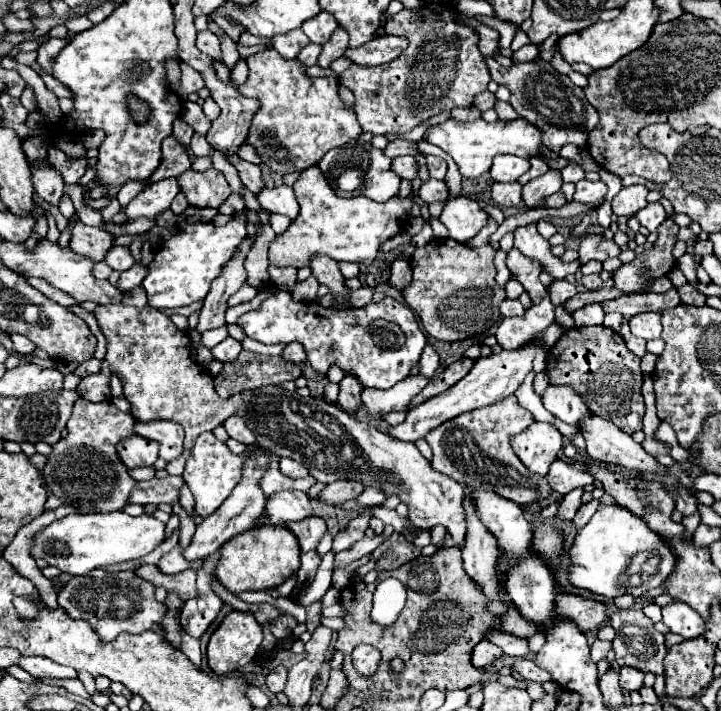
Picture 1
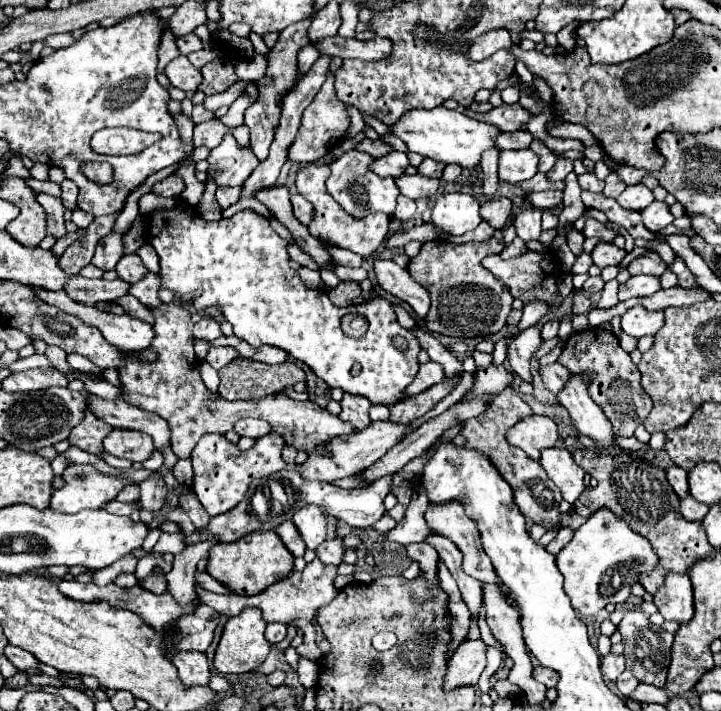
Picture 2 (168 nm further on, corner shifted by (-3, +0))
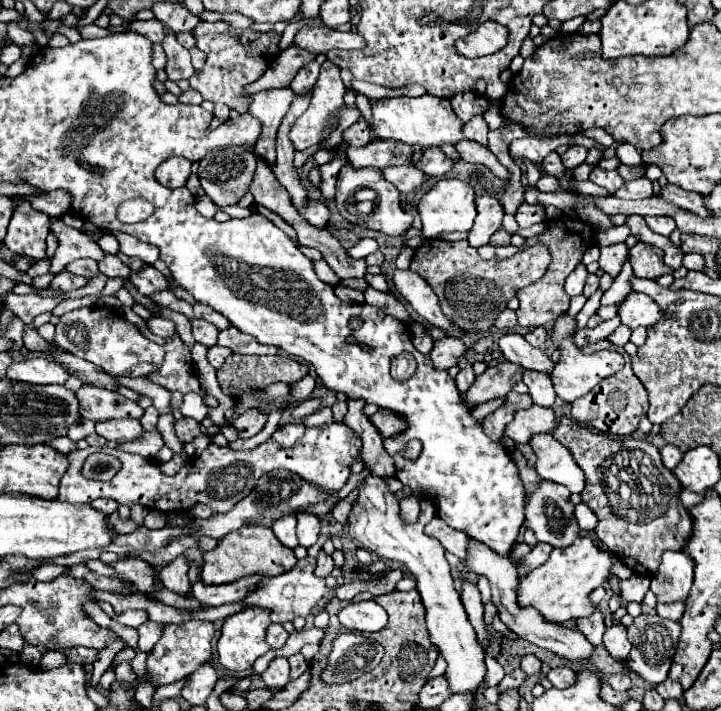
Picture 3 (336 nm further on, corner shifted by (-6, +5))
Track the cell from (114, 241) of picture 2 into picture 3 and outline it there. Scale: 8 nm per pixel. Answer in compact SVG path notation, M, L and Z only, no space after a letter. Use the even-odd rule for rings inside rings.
M105 254L105 258L99 262L99 270L105 274L105 276L109 276L109 278L113 278L113 276L123 276L123 278L127 278L129 276L129 272L131 272L131 268L127 266L127 264L123 264L117 256L113 256L113 254Z

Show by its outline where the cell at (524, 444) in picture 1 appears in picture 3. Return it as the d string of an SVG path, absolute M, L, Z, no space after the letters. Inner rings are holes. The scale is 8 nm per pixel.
M533 406L529 410L519 410L513 418L513 422L509 422L505 436L509 436L513 442L523 442L529 444L529 440L535 434L543 434L543 432L551 432L555 428L555 414L551 408L541 408L541 406Z

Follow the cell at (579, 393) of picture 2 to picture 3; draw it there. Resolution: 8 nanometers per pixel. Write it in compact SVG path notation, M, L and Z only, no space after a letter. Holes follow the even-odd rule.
M563 316L555 322L553 330L551 330L551 338L553 338L553 344L557 348L561 348L561 358L551 374L551 380L553 380L553 386L555 386L555 392L557 396L563 400L563 402L575 402L583 396L587 396L603 378L607 378L609 374L615 374L623 368L623 356L617 354L615 350L609 352L609 350L601 350L601 352L595 352L595 354L581 354L581 350L571 342L571 336L575 332L575 318L571 316Z

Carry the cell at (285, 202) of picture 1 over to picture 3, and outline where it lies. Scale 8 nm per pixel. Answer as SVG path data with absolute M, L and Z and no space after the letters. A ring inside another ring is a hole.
M309 200L307 206L299 210L299 214L301 214L309 224L313 224L313 226L317 226L317 228L323 228L325 224L329 224L329 218L331 218L331 216L329 216L329 208L327 208L323 202L319 202L319 200Z

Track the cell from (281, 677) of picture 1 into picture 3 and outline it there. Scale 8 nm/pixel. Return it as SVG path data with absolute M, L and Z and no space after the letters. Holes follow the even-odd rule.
M287 658L271 660L267 670L261 674L261 678L267 684L267 688L271 688L271 690L283 688L289 682L289 664L287 664Z

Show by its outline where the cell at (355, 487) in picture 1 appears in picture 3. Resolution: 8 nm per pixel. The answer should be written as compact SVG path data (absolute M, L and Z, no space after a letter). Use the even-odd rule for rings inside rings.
M499 362L497 366L489 366L481 376L477 376L475 378L475 382L473 382L473 386L461 396L461 400L463 400L463 404L467 406L467 408L475 408L475 406L479 406L479 404L485 404L485 402L489 402L489 400L495 400L495 398L505 398L505 394L521 380L521 374L523 374L523 366L519 366L519 364L511 364L511 362Z

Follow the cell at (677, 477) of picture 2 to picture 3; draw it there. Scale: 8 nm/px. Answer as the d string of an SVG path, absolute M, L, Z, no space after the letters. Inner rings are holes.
M667 444L665 448L661 448L661 456L663 456L663 464L665 464L665 468L667 470L675 470L677 468L677 464L683 460L683 454L675 448L675 446L671 446L671 444Z

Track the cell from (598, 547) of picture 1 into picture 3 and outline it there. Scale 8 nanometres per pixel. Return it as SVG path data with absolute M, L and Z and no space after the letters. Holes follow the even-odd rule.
M589 534L579 536L573 542L573 546L555 548L543 566L535 568L531 574L527 574L521 580L519 604L537 608L549 622L557 622L557 624L581 616L591 616L595 612L595 606L589 594L595 588L601 588L605 582L613 580L611 568L617 562L619 562L617 554L611 550L603 550Z

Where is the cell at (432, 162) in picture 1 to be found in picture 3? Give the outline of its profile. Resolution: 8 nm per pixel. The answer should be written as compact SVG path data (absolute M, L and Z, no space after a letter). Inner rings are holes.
M425 150L421 160L417 162L417 168L427 176L443 176L451 170L451 166L453 160L447 158L441 150Z

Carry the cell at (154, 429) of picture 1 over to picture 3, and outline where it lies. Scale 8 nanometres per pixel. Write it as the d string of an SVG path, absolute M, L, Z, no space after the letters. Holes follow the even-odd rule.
M81 386L77 390L77 398L81 402L81 416L93 422L105 420L141 420L143 408L121 396L119 392L97 388L97 386Z

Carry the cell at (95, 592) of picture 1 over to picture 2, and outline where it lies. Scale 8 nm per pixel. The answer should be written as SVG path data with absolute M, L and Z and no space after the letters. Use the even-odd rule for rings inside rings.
M64 579L58 583L60 591L64 595L68 595L70 599L78 599L78 601L108 601L112 607L122 607L122 609L130 609L132 613L140 615L154 631L162 631L162 627L166 627L168 623L180 619L182 615L188 615L193 613L195 608L201 604L201 599L196 596L196 598L187 607L178 607L178 601L174 601L174 597L170 593L164 593L164 595L154 595L146 589L142 589L140 585L134 585L130 589L122 589L114 583L108 583L104 587L100 585L94 585L94 583L78 583L78 581L72 581L72 579Z

